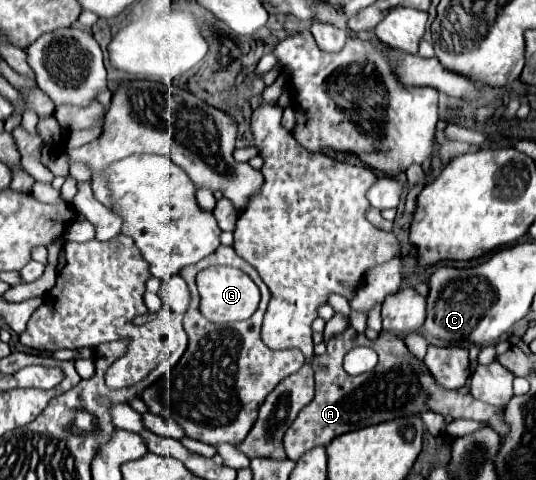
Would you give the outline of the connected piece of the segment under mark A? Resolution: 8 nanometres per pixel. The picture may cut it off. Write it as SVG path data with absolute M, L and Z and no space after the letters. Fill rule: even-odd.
M348 327L344 333L336 335L336 339L336 343L328 343L328 351L324 355L314 357L316 397L298 413L298 417L284 435L284 449L288 459L298 461L306 451L320 445L326 447L332 439L336 439L342 433L382 423L388 419L422 413L426 409L432 409L440 415L452 415L454 419L462 417L480 423L490 423L492 429L496 429L500 435L508 435L508 423L504 423L502 409L472 399L468 387L460 387L454 391L446 391L444 387L440 387L426 369L426 365L408 351L400 337L380 331L378 339L370 341L366 339L366 335L358 335L352 327ZM352 347L374 349L380 357L378 365L370 373L350 377L342 369L342 359Z

